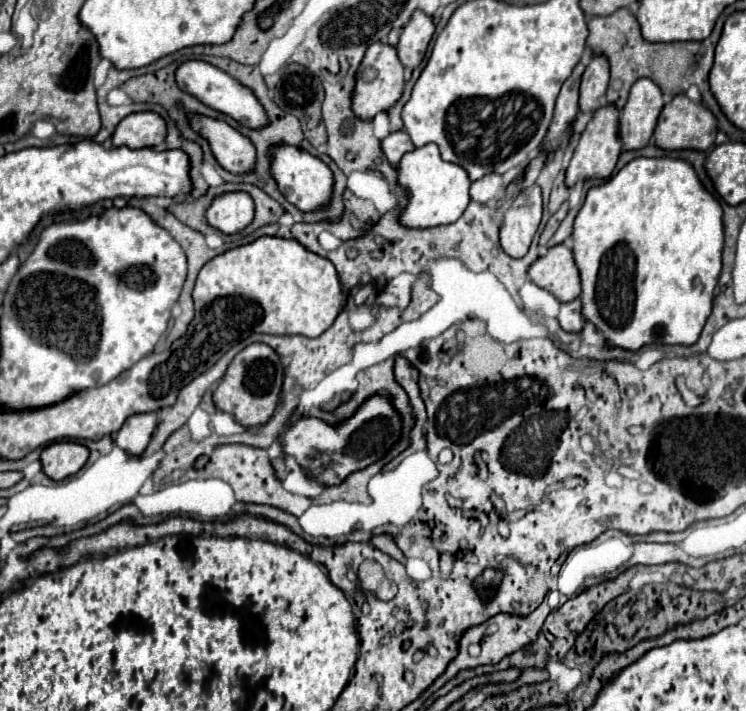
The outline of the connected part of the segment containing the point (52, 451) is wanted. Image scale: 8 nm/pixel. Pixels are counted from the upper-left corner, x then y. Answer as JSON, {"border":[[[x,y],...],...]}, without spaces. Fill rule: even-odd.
{"border":[[[54,442],[42,450],[42,470],[52,480],[76,474],[88,460],[90,450],[80,442]]]}

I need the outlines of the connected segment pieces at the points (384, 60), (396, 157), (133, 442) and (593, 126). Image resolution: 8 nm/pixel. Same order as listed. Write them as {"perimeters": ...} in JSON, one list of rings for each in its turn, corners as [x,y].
{"perimeters":[[[[374,42],[368,46],[360,68],[356,70],[356,84],[352,92],[352,112],[360,120],[372,120],[376,114],[392,108],[404,90],[404,66],[396,56],[396,48],[384,42]]],[[[398,130],[398,132],[388,134],[388,136],[382,140],[380,146],[382,146],[382,152],[384,152],[384,156],[388,158],[388,162],[390,162],[392,166],[396,166],[406,152],[414,150],[414,144],[412,144],[410,136],[408,136],[404,130]]],[[[154,412],[134,414],[120,428],[120,432],[116,436],[116,446],[120,446],[130,456],[140,456],[146,450],[154,428],[156,428],[156,414]]],[[[614,106],[598,108],[594,118],[588,122],[586,130],[580,136],[580,142],[574,150],[574,156],[570,160],[570,166],[566,170],[566,186],[574,186],[578,180],[590,180],[590,178],[610,178],[618,156],[620,156],[620,136],[618,136],[618,110]]]]}

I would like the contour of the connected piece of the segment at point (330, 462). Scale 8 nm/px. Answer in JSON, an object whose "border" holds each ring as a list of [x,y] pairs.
{"border":[[[372,394],[350,418],[338,422],[336,426],[314,416],[300,416],[284,434],[280,434],[280,444],[282,452],[294,456],[308,478],[322,486],[336,486],[342,484],[352,472],[364,470],[382,460],[400,440],[400,430],[402,416],[394,408],[392,398],[388,394]]]}

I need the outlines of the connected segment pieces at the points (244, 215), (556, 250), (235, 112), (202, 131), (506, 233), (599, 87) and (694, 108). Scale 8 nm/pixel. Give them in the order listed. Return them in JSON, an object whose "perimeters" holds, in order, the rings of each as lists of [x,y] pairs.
{"perimeters":[[[[224,192],[212,200],[206,210],[210,226],[224,234],[234,234],[246,228],[254,218],[254,204],[246,192]]],[[[564,244],[550,248],[546,256],[538,258],[530,266],[528,276],[536,286],[548,290],[560,302],[572,302],[580,296],[578,268],[572,252]]],[[[188,60],[184,64],[178,66],[176,70],[176,84],[180,84],[180,88],[192,96],[196,96],[200,102],[204,102],[206,106],[232,116],[234,120],[238,120],[240,124],[248,126],[248,128],[260,128],[268,122],[264,108],[260,106],[260,102],[256,100],[256,96],[252,94],[250,88],[242,86],[238,80],[234,80],[232,76],[228,76],[224,70],[202,62],[202,60]]],[[[190,116],[190,126],[196,134],[208,140],[214,158],[224,170],[242,174],[254,168],[256,150],[252,142],[224,120],[212,120],[210,116]]],[[[534,184],[526,188],[506,210],[504,226],[500,228],[500,246],[512,258],[526,256],[530,242],[542,218],[542,194]]],[[[594,54],[582,76],[582,86],[580,86],[580,110],[582,112],[598,108],[598,98],[604,96],[608,78],[610,78],[608,60],[604,60],[604,56]]],[[[678,94],[660,112],[658,126],[654,130],[654,144],[662,150],[698,150],[698,152],[704,152],[704,150],[712,148],[716,132],[718,132],[716,118],[712,116],[712,112],[706,110],[702,104],[692,102],[686,94]]]]}

